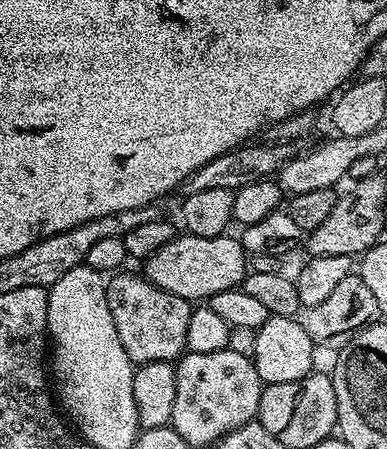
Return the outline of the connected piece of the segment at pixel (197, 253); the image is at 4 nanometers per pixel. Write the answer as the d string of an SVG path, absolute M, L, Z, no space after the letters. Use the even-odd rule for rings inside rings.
M177 234L171 242L159 246L159 250L145 257L143 267L145 267L143 269L145 279L150 280L155 286L190 302L205 302L210 296L219 294L219 290L231 290L240 285L247 271L247 253L236 235L226 234L215 238L199 238L188 234Z

